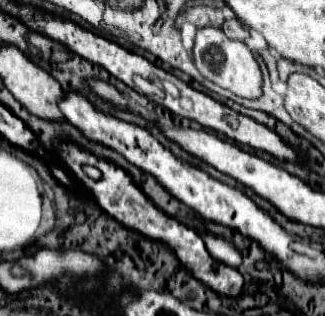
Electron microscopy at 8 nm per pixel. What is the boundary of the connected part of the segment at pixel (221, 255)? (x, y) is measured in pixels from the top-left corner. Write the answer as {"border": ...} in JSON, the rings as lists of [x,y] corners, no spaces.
{"border":[[[204,235],[204,243],[206,249],[212,253],[214,259],[240,269],[242,265],[242,255],[236,251],[236,247],[232,245],[232,241],[226,241],[224,237],[214,237],[214,235]]]}

